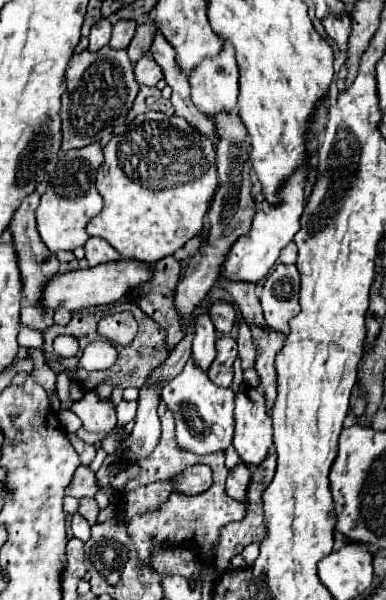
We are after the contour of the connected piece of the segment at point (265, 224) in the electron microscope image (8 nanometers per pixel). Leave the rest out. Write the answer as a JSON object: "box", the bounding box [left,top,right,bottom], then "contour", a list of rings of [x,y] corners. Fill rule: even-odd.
{"box":[219,169,305,283],"contour":[[[301,169],[299,173],[293,173],[289,177],[289,181],[285,181],[281,193],[279,193],[281,203],[279,205],[271,205],[269,213],[257,211],[251,231],[243,237],[239,237],[239,241],[235,241],[235,245],[231,247],[227,261],[223,263],[223,271],[219,273],[221,279],[225,281],[247,281],[247,283],[257,283],[261,281],[269,269],[277,263],[279,253],[285,245],[289,245],[295,237],[295,233],[299,231],[299,219],[303,213],[303,201],[305,201],[305,171]]]}

